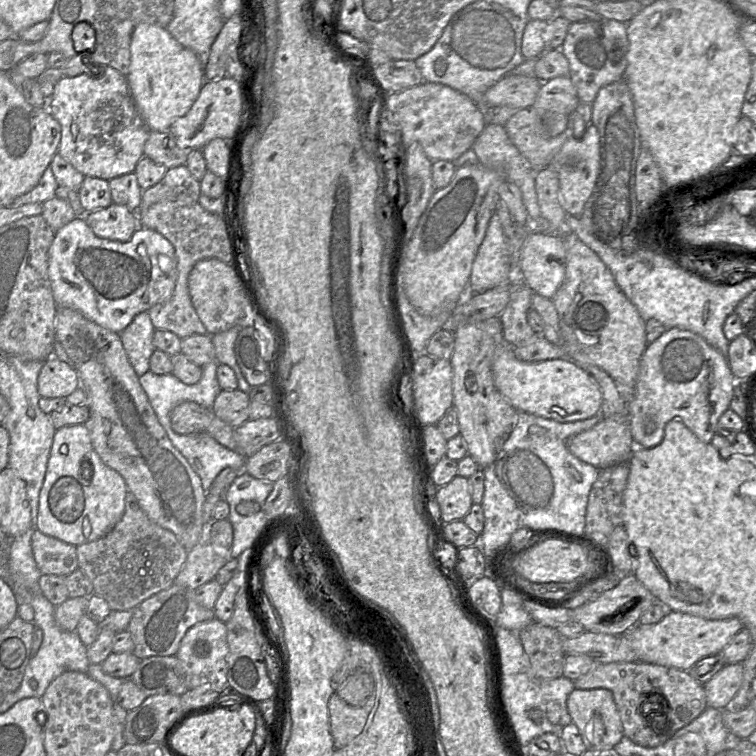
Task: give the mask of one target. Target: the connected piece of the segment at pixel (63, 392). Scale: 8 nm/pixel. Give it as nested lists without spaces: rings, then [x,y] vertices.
[[[53,355],[45,360],[38,376],[41,397],[66,398],[78,387],[80,379],[74,367]]]

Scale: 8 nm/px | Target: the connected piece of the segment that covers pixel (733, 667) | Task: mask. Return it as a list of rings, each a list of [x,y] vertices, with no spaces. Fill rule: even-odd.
[[[742,663],[726,664],[716,675],[704,683],[708,707],[724,710],[742,685]]]

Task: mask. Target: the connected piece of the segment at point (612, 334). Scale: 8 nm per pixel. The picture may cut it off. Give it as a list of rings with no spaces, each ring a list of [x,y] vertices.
[[[574,233],[562,235],[566,248],[566,273],[552,298],[559,316],[562,345],[549,342],[542,334],[535,334],[514,347],[514,354],[523,362],[562,358],[571,359],[576,364],[594,364],[613,378],[628,404],[634,397],[640,360],[648,346],[645,320],[618,287],[601,258]]]

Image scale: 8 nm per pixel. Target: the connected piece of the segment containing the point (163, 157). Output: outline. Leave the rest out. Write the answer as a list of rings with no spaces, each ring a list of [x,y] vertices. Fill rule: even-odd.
[[[150,131],[143,148],[143,154],[155,163],[162,164],[169,169],[186,164],[190,150],[192,149],[179,147],[168,131]]]

